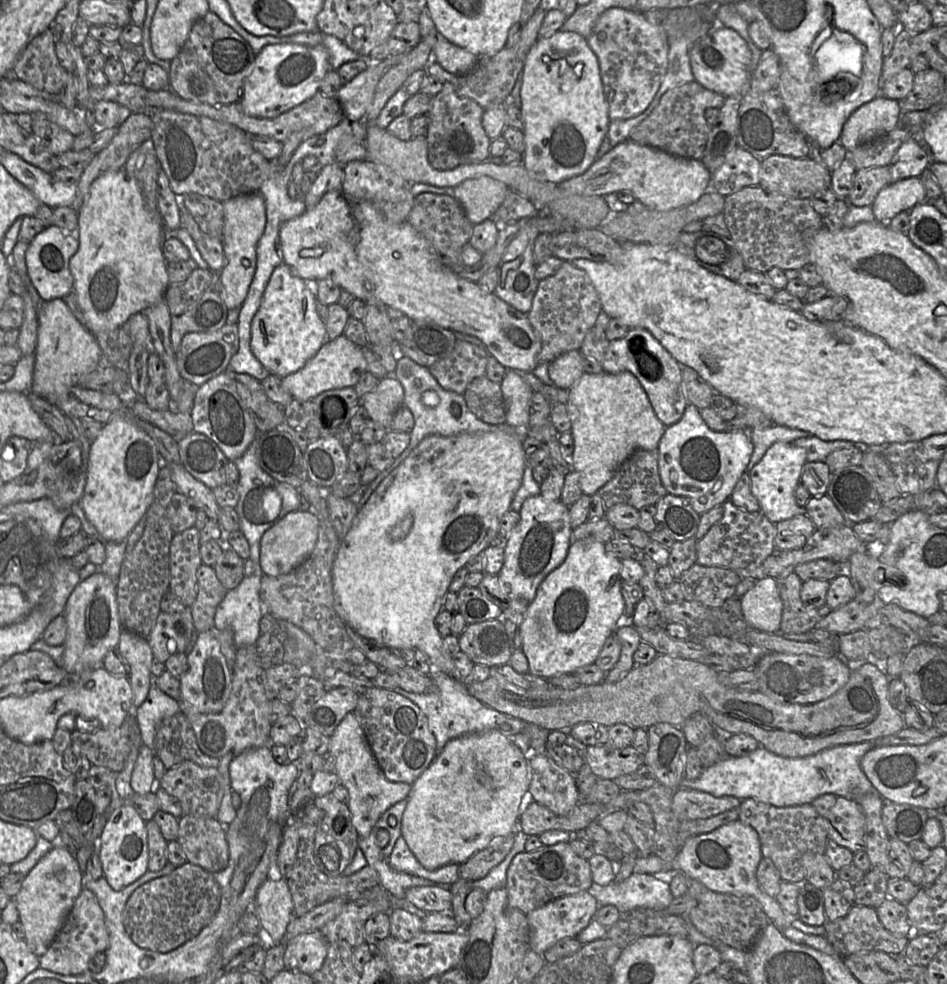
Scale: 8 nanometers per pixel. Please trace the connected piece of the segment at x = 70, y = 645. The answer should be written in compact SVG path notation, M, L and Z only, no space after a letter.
M98 570L76 586L63 614L68 630L61 668L73 673L102 666L107 653L117 648L123 628L118 614L116 583Z

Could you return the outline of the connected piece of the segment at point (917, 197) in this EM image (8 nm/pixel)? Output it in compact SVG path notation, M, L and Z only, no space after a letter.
M910 177L886 185L876 196L871 208L876 221L887 222L925 200L926 192L921 179Z

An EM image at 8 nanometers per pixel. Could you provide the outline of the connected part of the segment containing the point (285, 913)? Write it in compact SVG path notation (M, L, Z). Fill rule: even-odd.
M270 869L269 879L259 888L255 900L255 912L263 926L258 935L266 943L264 949L284 942L287 926L294 917L293 910L286 879L279 873L271 873Z

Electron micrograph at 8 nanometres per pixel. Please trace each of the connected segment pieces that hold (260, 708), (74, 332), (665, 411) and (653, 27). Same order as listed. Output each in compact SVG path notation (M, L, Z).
M256 645L239 647L236 650L235 662L231 668L232 689L229 699L219 713L200 713L182 697L180 680L165 670L155 678L155 683L164 693L175 699L180 711L189 720L201 751L212 757L222 758L231 752L236 756L252 749L270 743L269 699L266 697L262 673L264 669L259 664Z
M63 299L44 301L38 309L37 318L38 330L31 386L34 394L46 399L45 395L50 393L62 393L68 387L78 385L78 379L81 376L85 376L95 371L98 366L107 363L94 335L74 316Z
M631 328L623 337L611 341L602 361L603 372L631 372L645 390L657 418L665 427L677 423L689 402L686 399L680 365L660 342L644 328Z
M613 7L595 22L587 42L599 61L610 120L626 120L643 113L668 68L670 41L663 25L650 22L645 13Z

